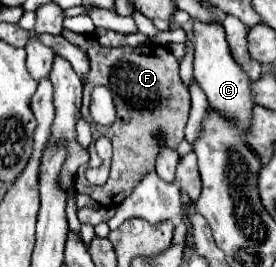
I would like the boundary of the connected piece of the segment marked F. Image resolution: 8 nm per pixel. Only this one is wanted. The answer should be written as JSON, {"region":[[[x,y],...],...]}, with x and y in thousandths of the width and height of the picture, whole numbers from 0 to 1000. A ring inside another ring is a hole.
{"region":[[[239,105],[225,112],[225,135],[254,165],[297,180],[326,225],[326,270],[304,307],[297,404],[319,404],[333,322],[355,315],[406,330],[406,345],[449,375],[449,412],[435,442],[399,479],[370,487],[377,509],[391,509],[413,539],[406,644],[384,697],[319,689],[319,674],[290,644],[275,652],[275,682],[268,682],[283,719],[326,727],[355,764],[384,779],[428,772],[457,734],[478,727],[478,712],[500,697],[514,659],[558,637],[558,599],[572,584],[572,539],[580,539],[551,509],[558,479],[601,502],[609,547],[623,554],[638,554],[667,517],[667,472],[681,457],[681,412],[688,412],[688,345],[667,330],[645,285],[645,225],[594,172],[529,165],[514,180],[471,180],[471,172],[384,180],[362,172],[333,127],[275,127]]]}

